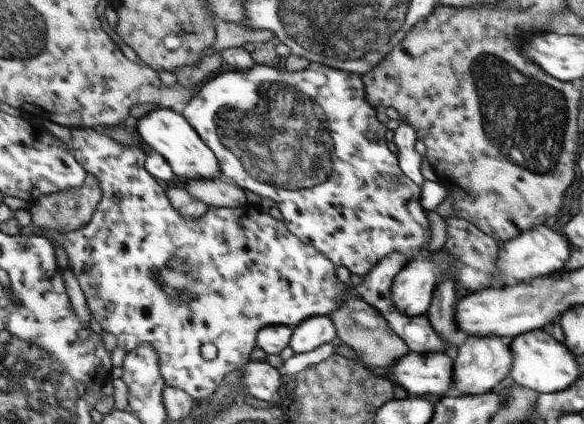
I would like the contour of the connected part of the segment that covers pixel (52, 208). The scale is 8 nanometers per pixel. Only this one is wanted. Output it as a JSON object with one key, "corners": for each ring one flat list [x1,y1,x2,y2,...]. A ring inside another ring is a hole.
{"corners":[[89,173,86,185,78,192,46,195,31,209,32,226,48,229,53,234,57,229,72,232,86,227,99,210,103,189,100,179]]}

